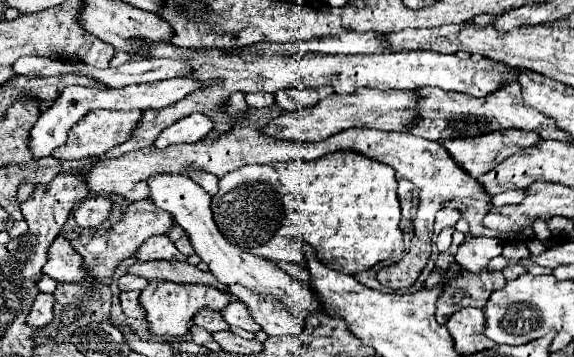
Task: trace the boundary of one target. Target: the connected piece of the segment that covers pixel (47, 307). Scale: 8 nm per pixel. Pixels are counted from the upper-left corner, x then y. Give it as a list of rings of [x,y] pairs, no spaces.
[[[39,293],[35,297],[35,303],[33,303],[33,309],[29,311],[29,317],[27,317],[27,323],[33,325],[33,327],[45,327],[53,321],[53,295],[47,295],[47,293]]]

